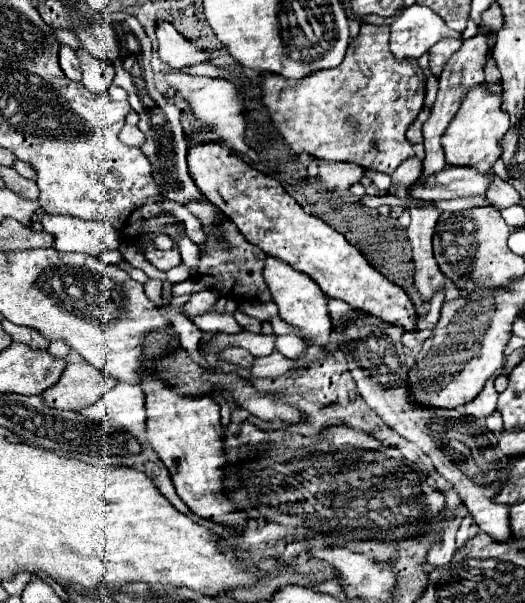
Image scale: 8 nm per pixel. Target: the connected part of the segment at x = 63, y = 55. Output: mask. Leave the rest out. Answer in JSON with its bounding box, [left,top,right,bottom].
[60,46,82,82]

